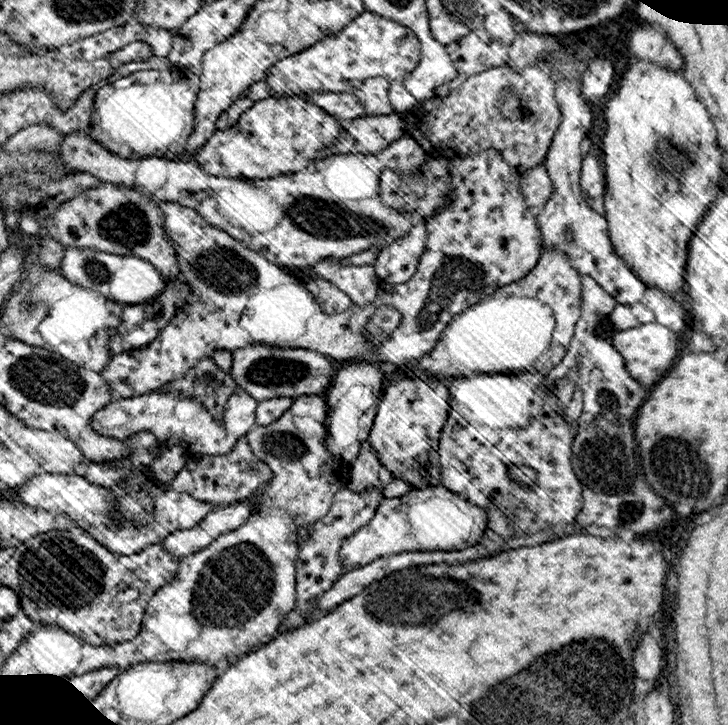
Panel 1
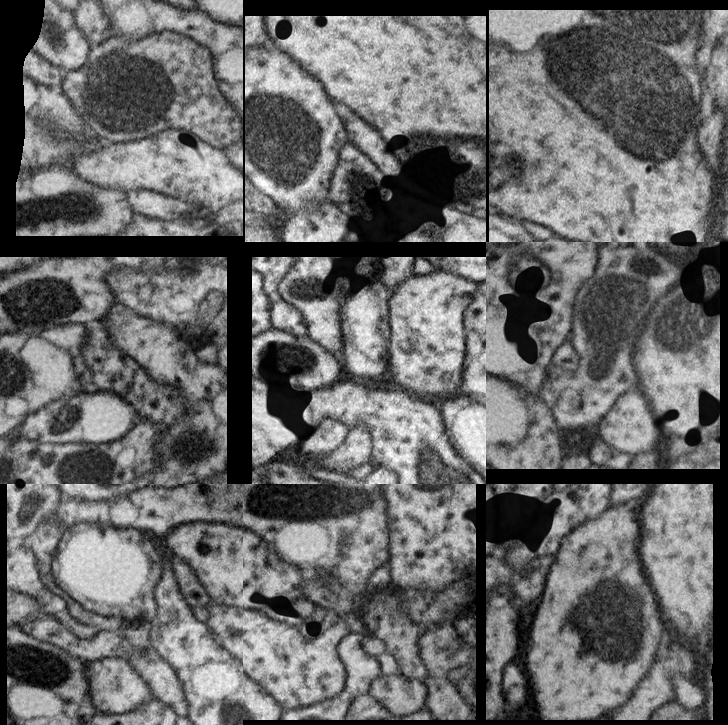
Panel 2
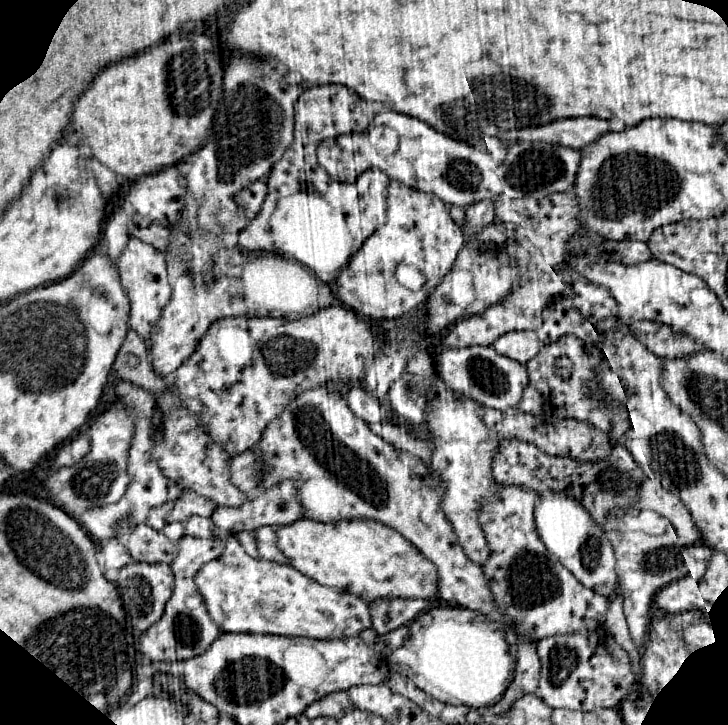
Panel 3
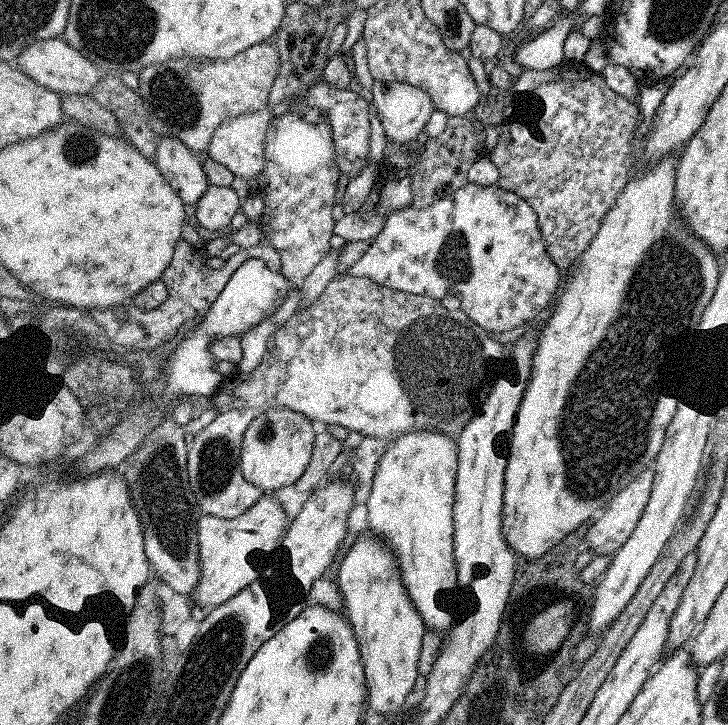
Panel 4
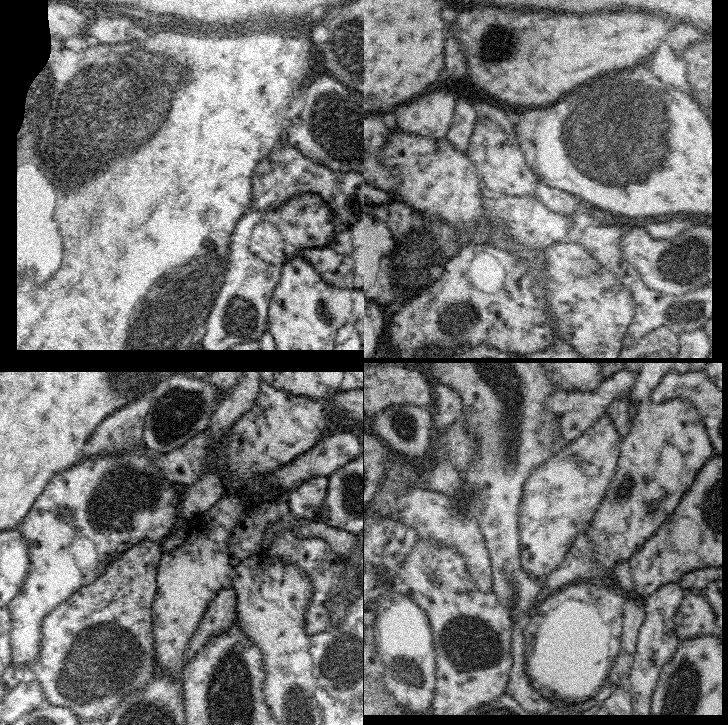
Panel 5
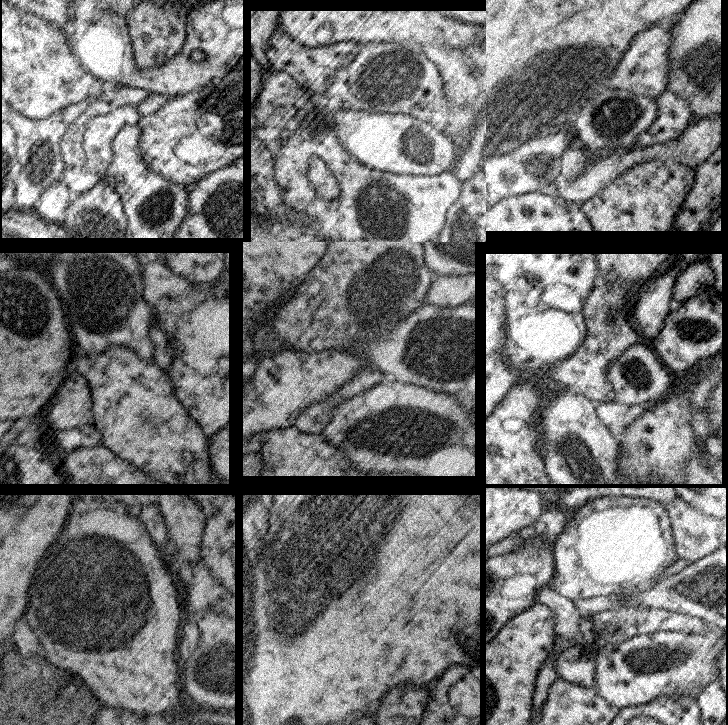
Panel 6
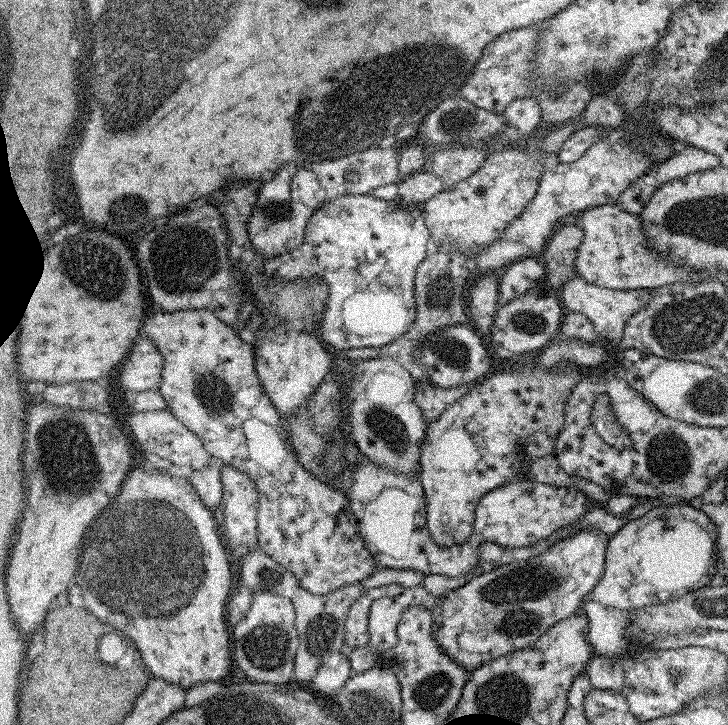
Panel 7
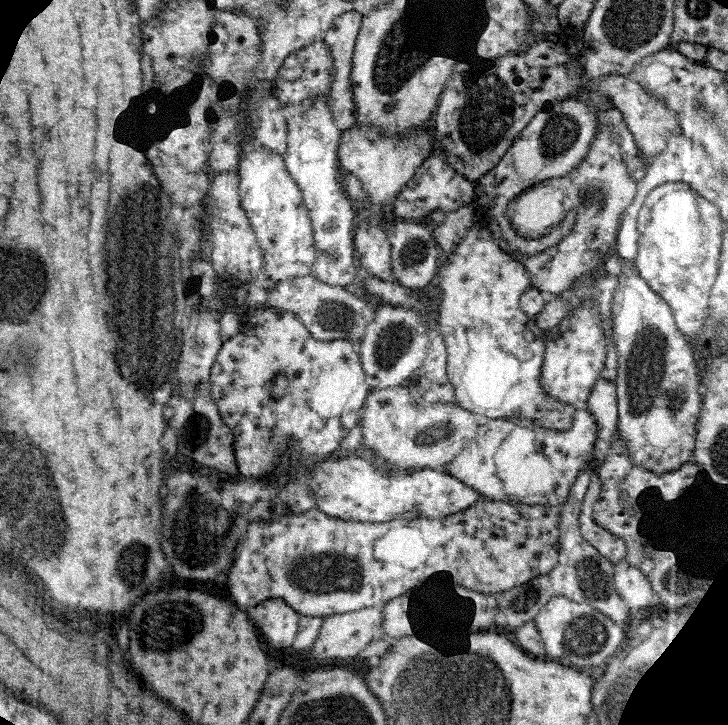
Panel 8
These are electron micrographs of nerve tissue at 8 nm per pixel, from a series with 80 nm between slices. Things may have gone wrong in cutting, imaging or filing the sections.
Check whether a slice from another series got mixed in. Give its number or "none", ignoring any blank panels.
4

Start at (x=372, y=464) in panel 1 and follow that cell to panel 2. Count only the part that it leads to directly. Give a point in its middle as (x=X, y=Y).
(x=396, y=261)

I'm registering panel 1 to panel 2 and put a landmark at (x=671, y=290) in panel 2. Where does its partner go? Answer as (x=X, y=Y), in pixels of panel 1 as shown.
(x=658, y=489)

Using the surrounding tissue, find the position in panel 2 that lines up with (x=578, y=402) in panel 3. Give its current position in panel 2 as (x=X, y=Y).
(x=173, y=315)

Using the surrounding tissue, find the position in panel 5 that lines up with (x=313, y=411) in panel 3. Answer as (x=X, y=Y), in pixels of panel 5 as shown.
(x=490, y=367)

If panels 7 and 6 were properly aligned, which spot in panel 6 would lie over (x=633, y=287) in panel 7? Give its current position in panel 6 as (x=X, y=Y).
(x=334, y=44)

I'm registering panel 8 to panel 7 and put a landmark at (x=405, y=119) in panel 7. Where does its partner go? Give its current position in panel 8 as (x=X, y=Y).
(x=173, y=276)

